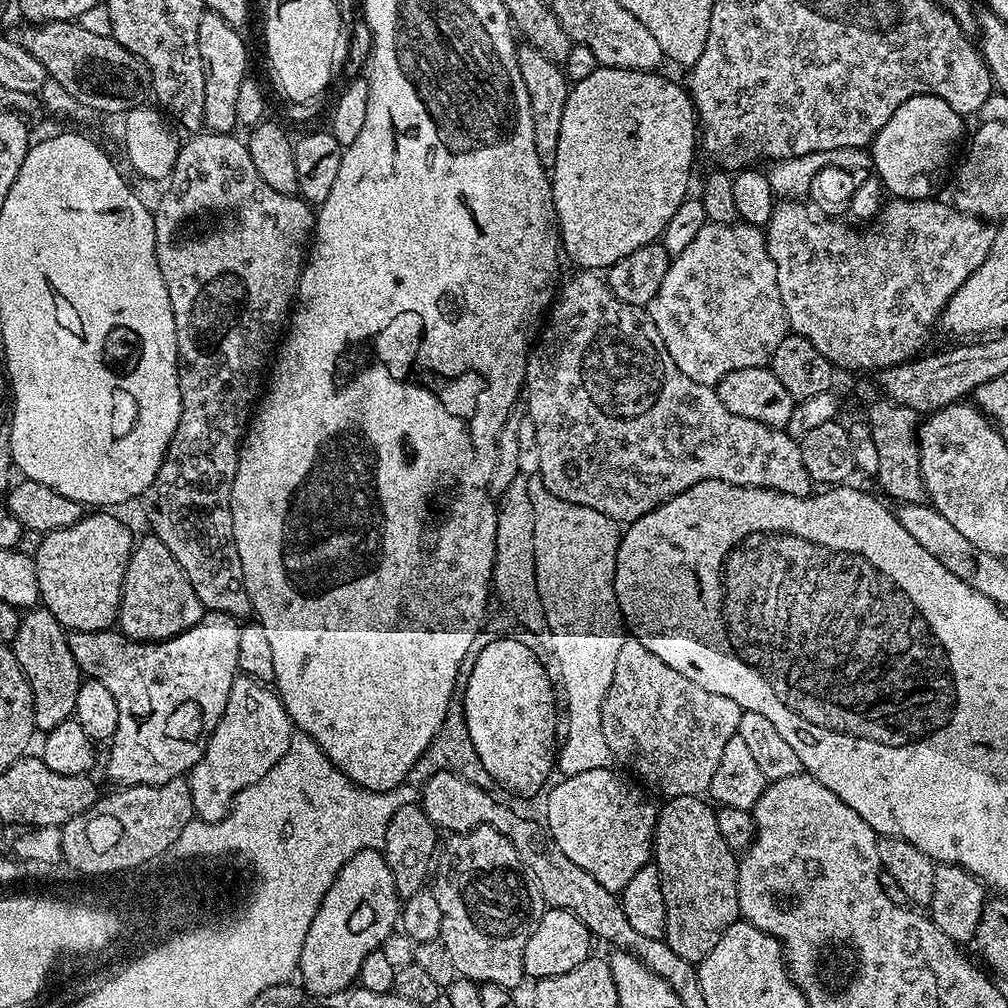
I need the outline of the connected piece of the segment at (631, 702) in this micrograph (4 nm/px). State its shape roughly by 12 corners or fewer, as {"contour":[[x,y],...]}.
{"contour":[[628,638],[602,702],[613,761],[703,797],[741,711]]}

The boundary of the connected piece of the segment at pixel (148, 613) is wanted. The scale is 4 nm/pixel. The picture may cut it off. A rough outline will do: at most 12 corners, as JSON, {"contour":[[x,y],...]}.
{"contour":[[157,536],[132,545],[119,631],[169,640],[206,614]]}

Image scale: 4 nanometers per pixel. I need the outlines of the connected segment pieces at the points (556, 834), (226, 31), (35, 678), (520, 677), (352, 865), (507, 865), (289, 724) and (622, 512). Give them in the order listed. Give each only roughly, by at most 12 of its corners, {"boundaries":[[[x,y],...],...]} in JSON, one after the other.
{"boundaries":[[[603,768],[547,791],[562,854],[618,894],[651,859],[659,807]],[[207,10],[198,22],[204,128],[231,133],[249,75],[241,29]],[[43,606],[10,647],[41,733],[73,719],[82,673]],[[515,635],[471,661],[470,742],[493,785],[543,793],[558,692]],[[354,854],[306,930],[309,997],[339,997],[393,934],[383,855]],[[490,826],[447,837],[430,884],[457,973],[519,989],[546,911]],[[237,675],[187,777],[193,813],[232,799],[286,754],[293,722],[267,683]],[[576,270],[528,353],[550,494],[624,526],[698,486],[813,495],[799,443]]]}

